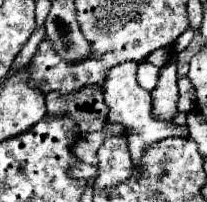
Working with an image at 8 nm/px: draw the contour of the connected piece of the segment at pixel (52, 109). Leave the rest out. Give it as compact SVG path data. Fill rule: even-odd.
M85 85L77 93L47 95L47 113L69 113L81 125L83 133L101 131L107 123L109 107L103 99L103 89L99 85Z

